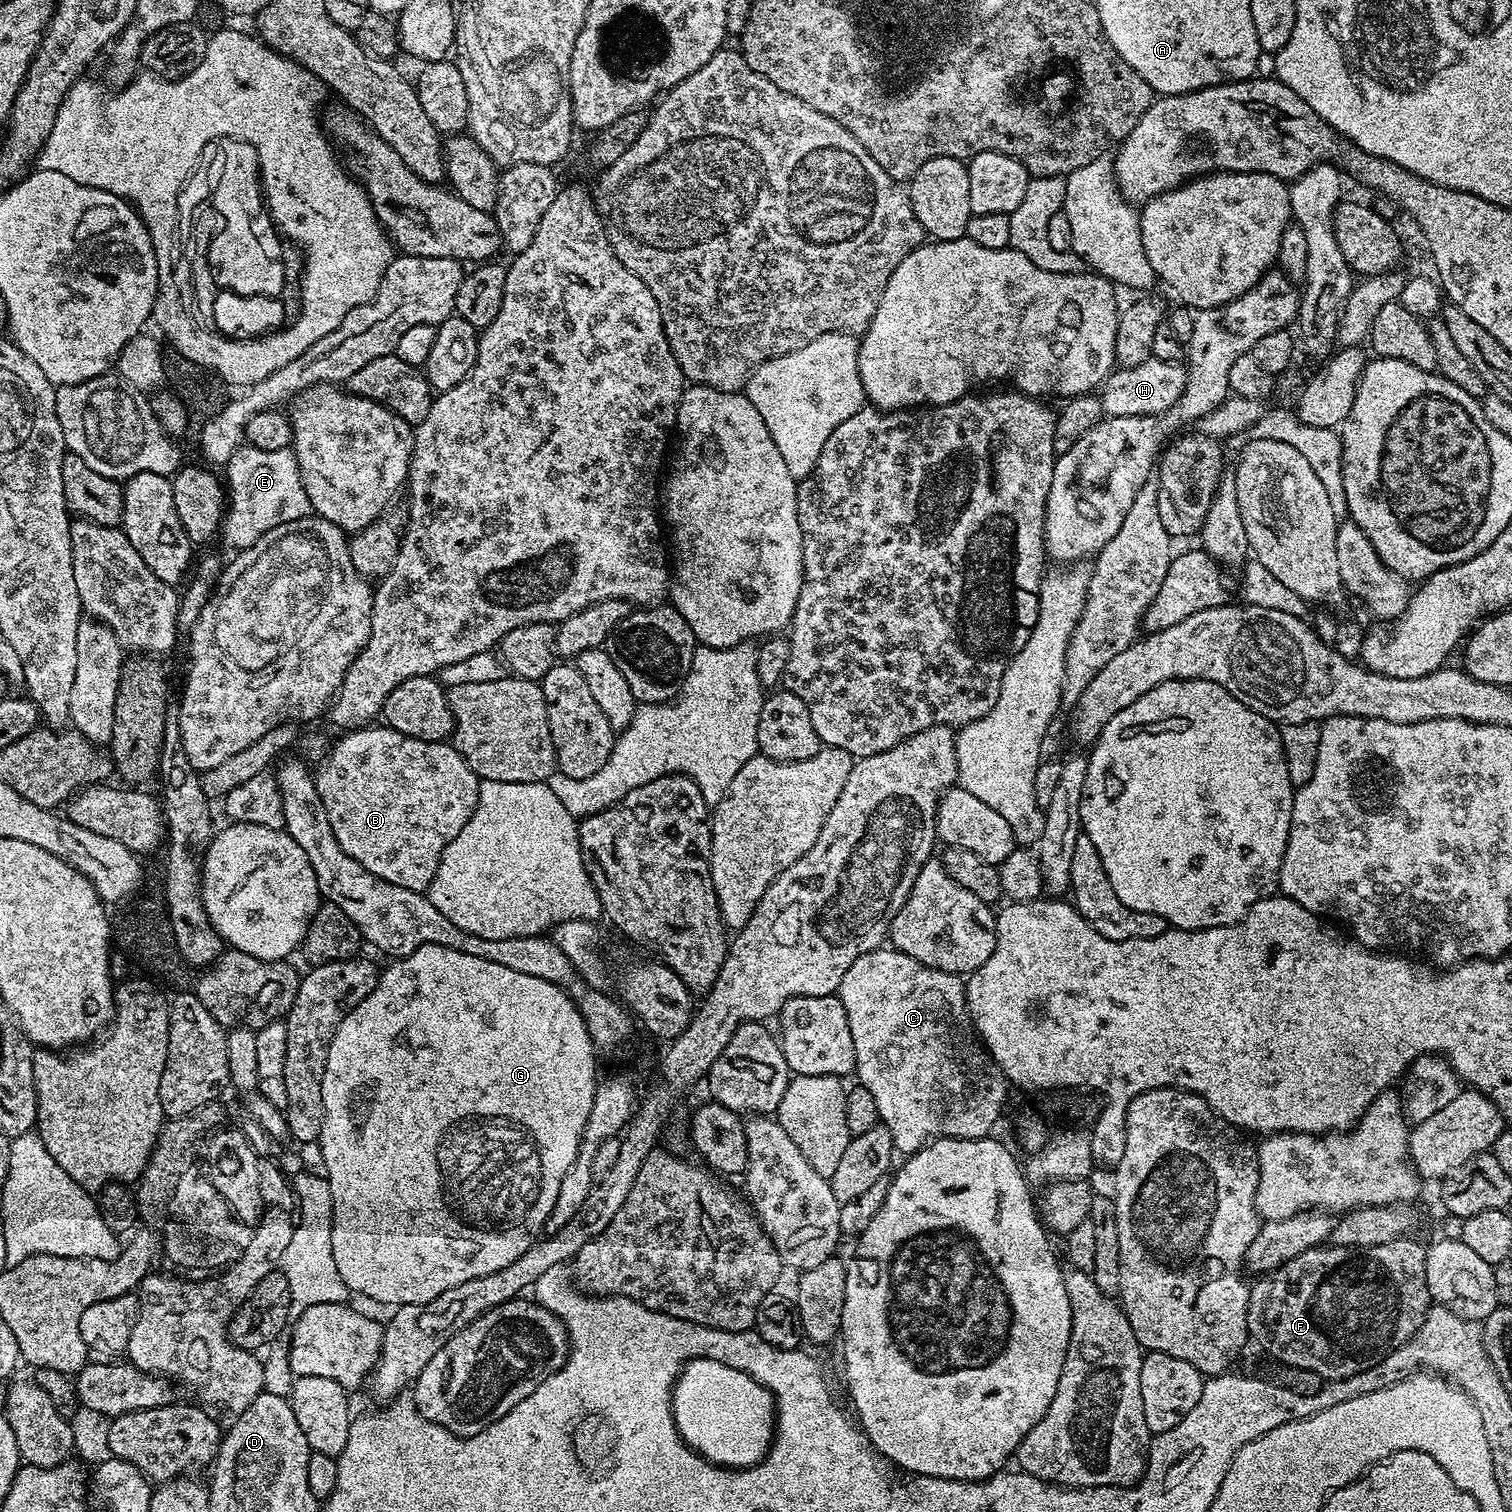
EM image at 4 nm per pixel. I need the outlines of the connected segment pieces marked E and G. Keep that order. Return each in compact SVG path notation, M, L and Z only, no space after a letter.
M243 444L228 459L224 471L226 471L224 478L228 491L228 505L222 523L222 536L224 534L225 538L234 546L233 549L252 548L254 542L262 534L268 533L275 526L289 524L311 513L305 484L302 482L301 472L298 470L297 458L291 449L258 450L257 447Z
M434 944L422 945L390 964L381 971L374 990L344 1015L330 1042L326 1070L322 1074L324 1121L318 1143L324 1164L322 1172L332 1195L334 1266L338 1266L338 1274L342 1274L349 1293L356 1295L357 1292L368 1300L399 1306L430 1302L453 1286L470 1282L470 1278L494 1274L494 1270L510 1266L514 1258L522 1258L522 1254L541 1239L544 1224L558 1199L562 1177L574 1166L582 1130L586 1130L586 1118L590 1118L590 1106L594 1106L598 1050L592 1044L576 1003L552 980L518 974L518 970L498 966L498 962L486 962L486 958L474 958L458 949Z

